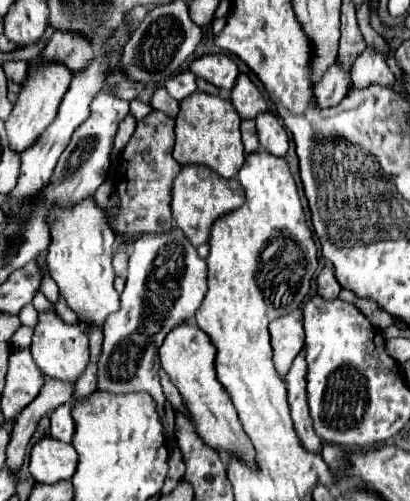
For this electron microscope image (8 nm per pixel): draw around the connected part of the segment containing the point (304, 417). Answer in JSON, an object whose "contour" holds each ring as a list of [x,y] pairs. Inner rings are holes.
{"contour":[[[301,351],[293,361],[289,375],[285,377],[287,401],[289,401],[293,425],[297,429],[297,437],[301,437],[301,445],[305,445],[305,449],[309,449],[309,451],[321,453],[321,439],[315,435],[315,431],[311,427],[313,423],[311,423],[307,397],[305,397],[305,371],[307,371],[305,351]]]}

